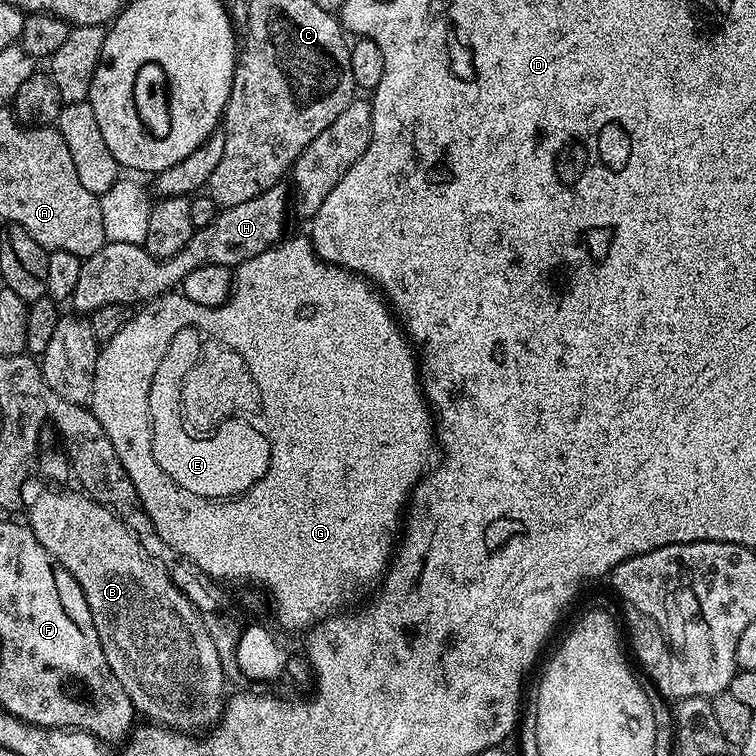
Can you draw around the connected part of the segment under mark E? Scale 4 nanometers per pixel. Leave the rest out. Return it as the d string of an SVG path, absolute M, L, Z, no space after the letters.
M193 328L178 330L166 354L162 356L158 369L151 380L149 407L151 418L151 454L158 466L176 485L184 490L200 494L225 494L244 490L256 482L267 464L267 445L250 428L239 434L235 430L225 434L224 440L209 444L194 444L179 429L177 420L177 393L180 377L188 371L189 364L196 359L197 341Z

